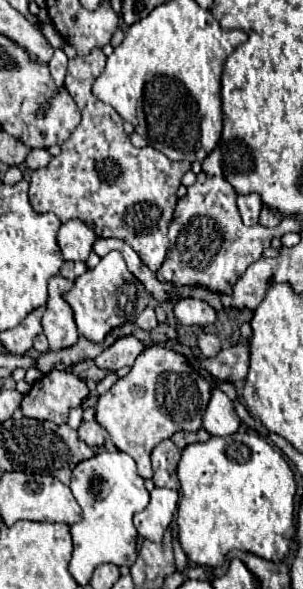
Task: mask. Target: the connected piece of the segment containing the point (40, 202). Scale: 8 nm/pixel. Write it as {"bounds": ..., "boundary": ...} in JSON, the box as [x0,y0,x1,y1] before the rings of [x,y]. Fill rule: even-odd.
{"bounds":[29,48,191,272],"boundary":[[[101,48],[69,60],[65,88],[79,106],[83,120],[61,144],[61,154],[49,166],[31,172],[29,200],[37,212],[53,212],[61,222],[77,218],[101,238],[125,240],[149,270],[157,272],[169,250],[167,226],[177,204],[177,188],[183,174],[191,170],[191,162],[175,162],[151,146],[135,148],[129,142],[123,132],[123,118],[91,92],[105,60]]]}

